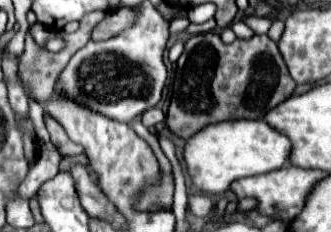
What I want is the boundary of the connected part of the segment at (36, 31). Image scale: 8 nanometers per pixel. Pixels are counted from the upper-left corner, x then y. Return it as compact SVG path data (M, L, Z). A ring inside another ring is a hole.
M35 22L35 24L31 24L29 26L29 34L43 46L43 42L45 40L49 40L49 38L53 38L55 36L55 32L51 32L49 28L45 28L43 24L39 24L39 22Z

